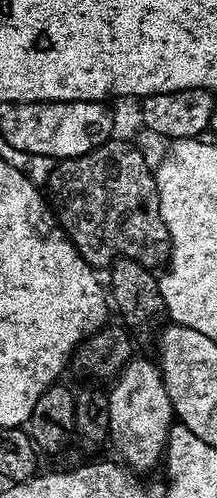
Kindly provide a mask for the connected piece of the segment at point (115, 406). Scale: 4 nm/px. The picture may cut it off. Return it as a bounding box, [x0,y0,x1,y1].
[107,355,175,474]

